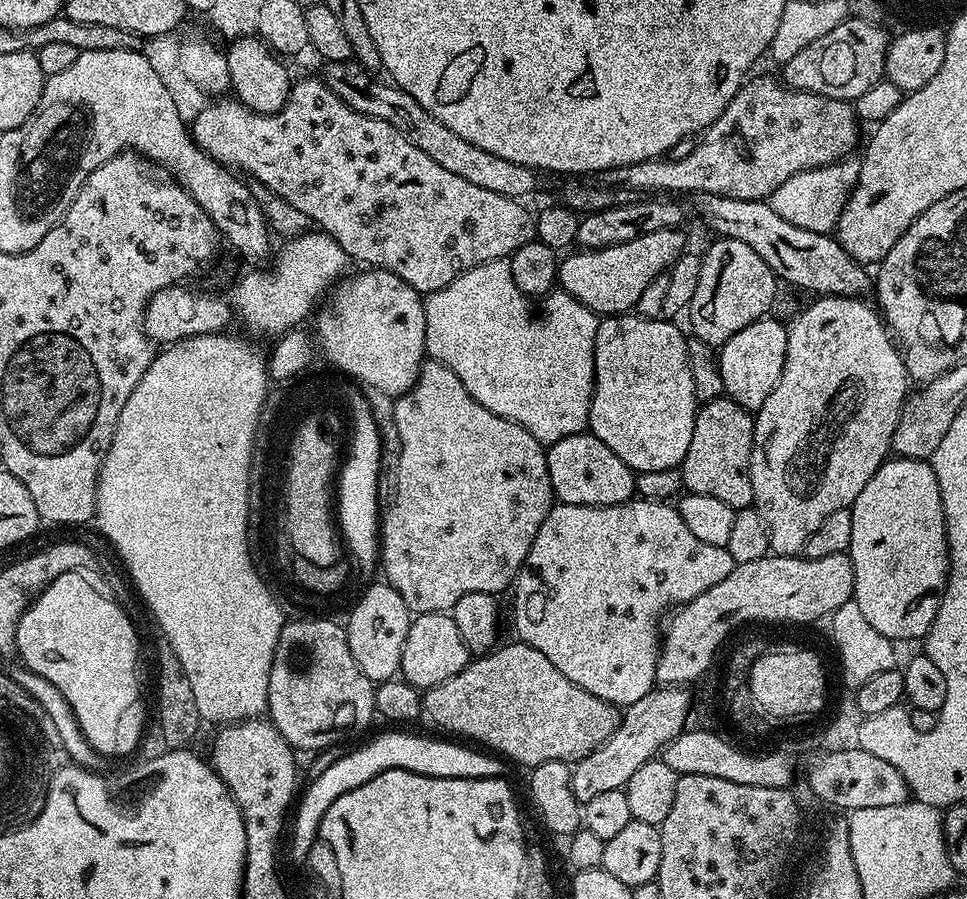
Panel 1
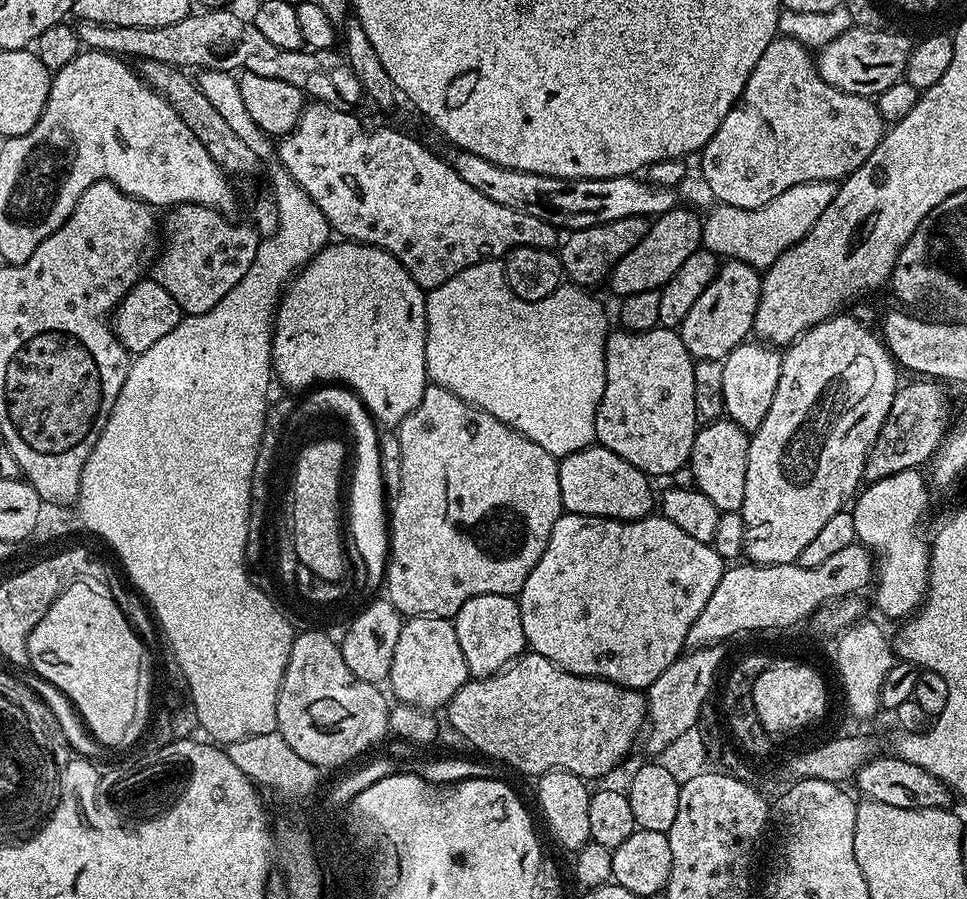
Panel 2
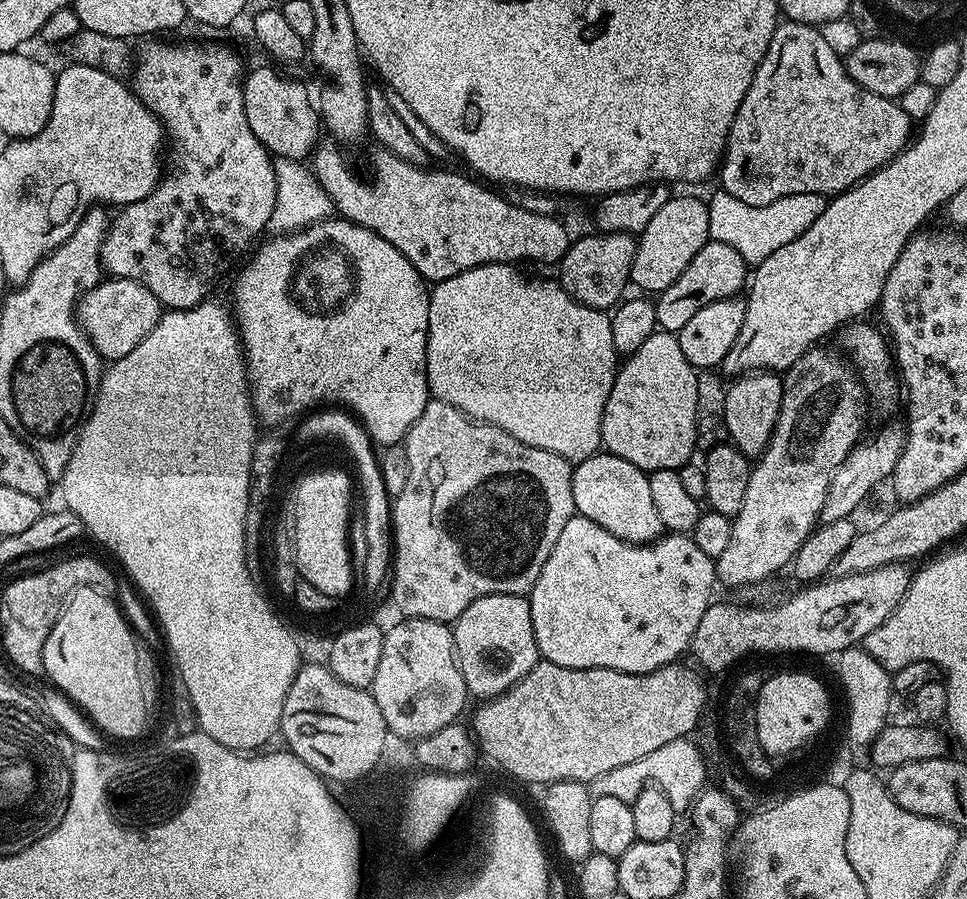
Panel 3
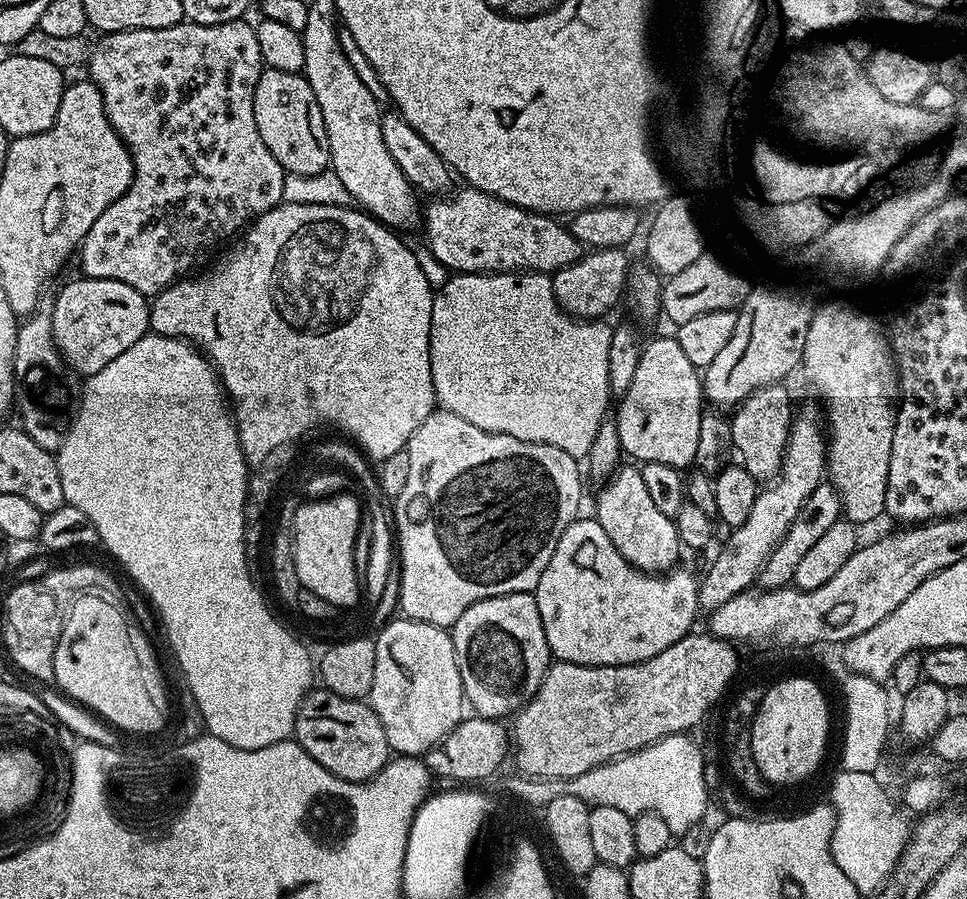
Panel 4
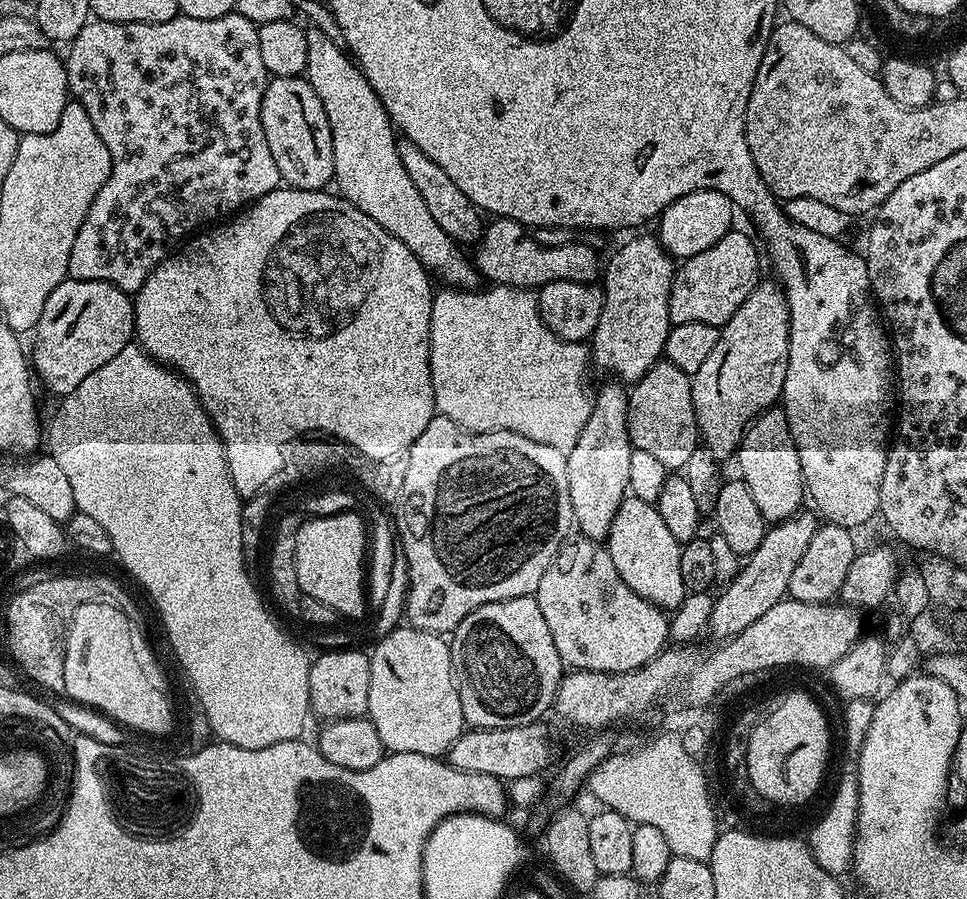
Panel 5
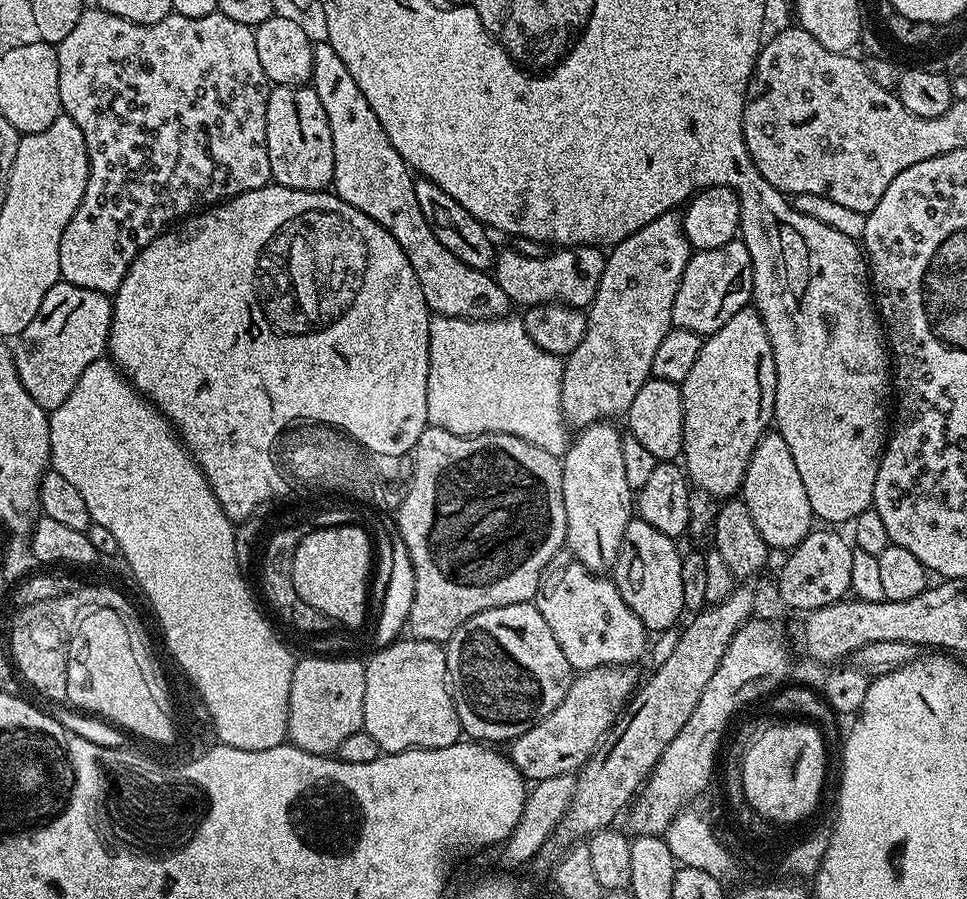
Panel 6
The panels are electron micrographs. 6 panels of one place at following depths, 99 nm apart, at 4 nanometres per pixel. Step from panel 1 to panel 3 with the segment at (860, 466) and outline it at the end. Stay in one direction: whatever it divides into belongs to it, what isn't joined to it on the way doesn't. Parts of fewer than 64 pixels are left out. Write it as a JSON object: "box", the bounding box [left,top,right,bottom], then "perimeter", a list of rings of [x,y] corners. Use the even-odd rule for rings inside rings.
{"box":[716,346,866,588],"perimeter":[[[824,346],[809,348],[798,362],[783,373],[784,389],[778,422],[772,431],[766,450],[751,465],[746,482],[746,498],[742,510],[732,520],[730,546],[716,562],[716,578],[728,588],[740,588],[743,584],[756,584],[768,580],[775,572],[789,567],[798,554],[798,546],[815,530],[820,511],[830,490],[830,478],[842,466],[842,462],[861,439],[860,423],[864,420],[866,388],[859,375],[854,374],[849,361],[843,355],[831,352]]]}

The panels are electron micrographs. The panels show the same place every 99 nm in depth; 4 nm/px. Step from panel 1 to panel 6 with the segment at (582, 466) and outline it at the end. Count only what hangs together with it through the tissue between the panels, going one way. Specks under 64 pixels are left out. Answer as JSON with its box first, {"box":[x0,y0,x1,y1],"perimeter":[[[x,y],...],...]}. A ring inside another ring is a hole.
{"box":[618,518,685,633],"perimeter":[[[639,518],[628,521],[624,544],[620,547],[618,561],[618,587],[622,598],[638,614],[638,618],[649,633],[668,628],[680,612],[685,611],[682,586],[682,552],[676,549],[677,541],[662,534],[650,522]]]}

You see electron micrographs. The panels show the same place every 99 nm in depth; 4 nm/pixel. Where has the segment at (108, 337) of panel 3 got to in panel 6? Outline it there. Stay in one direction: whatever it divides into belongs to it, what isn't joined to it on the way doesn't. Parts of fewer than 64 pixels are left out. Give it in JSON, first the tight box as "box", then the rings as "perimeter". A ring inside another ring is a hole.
{"box":[14,282,112,408],"perimeter":[[[57,282],[42,298],[42,306],[18,337],[14,359],[22,386],[45,408],[56,408],[74,390],[82,370],[90,362],[101,359],[108,347],[108,335],[112,329],[112,300],[105,293],[77,284]]]}

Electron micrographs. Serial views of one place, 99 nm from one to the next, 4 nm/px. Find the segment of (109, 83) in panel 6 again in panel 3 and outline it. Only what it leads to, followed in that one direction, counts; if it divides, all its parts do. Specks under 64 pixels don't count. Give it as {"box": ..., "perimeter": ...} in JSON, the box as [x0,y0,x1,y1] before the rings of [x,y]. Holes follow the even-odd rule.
{"box":[100,42,278,309],"perimeter":[[[156,42],[145,43],[148,45],[141,52],[139,50],[138,55],[135,57],[134,71],[130,76],[130,87],[136,93],[136,97],[164,125],[166,140],[170,148],[172,144],[172,164],[176,169],[169,176],[167,173],[149,196],[133,204],[125,204],[117,211],[120,212],[117,216],[115,213],[106,238],[102,242],[100,262],[103,271],[109,277],[117,280],[133,280],[142,286],[146,286],[146,290],[150,290],[150,294],[154,294],[154,298],[158,298],[158,302],[165,309],[197,308],[199,304],[204,303],[205,300],[213,295],[212,287],[232,267],[235,269],[253,251],[257,241],[265,235],[268,223],[270,222],[270,214],[274,214],[274,198],[278,195],[278,182],[274,180],[274,166],[272,165],[274,157],[267,148],[262,146],[262,142],[258,142],[254,130],[250,130],[250,122],[246,122],[246,106],[244,105],[246,67],[244,68],[244,64],[240,61],[238,53],[231,52],[228,48],[183,48],[180,44],[152,43]]]}

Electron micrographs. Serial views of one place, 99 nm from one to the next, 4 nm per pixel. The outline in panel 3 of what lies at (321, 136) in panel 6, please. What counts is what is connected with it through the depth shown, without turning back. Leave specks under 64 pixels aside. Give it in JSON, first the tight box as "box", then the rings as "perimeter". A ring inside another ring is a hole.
{"box":[244,68,322,161],"perimeter":[[[256,68],[244,78],[246,122],[273,157],[307,161],[318,147],[322,117],[311,96],[296,80],[283,80],[272,68]],[[317,139],[317,140],[316,140]]]}

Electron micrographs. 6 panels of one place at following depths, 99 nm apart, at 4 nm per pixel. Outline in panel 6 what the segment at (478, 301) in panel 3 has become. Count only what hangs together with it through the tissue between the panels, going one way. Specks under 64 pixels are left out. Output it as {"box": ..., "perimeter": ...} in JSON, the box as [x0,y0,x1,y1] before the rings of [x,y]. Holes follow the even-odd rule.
{"box":[428,315,570,458],"perimeter":[[[433,315],[428,321],[428,349],[430,350],[430,370],[428,371],[428,418],[435,427],[445,428],[455,436],[483,436],[485,432],[505,432],[511,436],[522,438],[542,450],[546,450],[551,456],[560,458],[568,451],[570,432],[566,427],[564,410],[562,408],[562,378],[564,377],[564,360],[561,357],[542,350],[526,334],[523,319],[508,320],[509,318],[469,318],[466,316],[441,316]]]}

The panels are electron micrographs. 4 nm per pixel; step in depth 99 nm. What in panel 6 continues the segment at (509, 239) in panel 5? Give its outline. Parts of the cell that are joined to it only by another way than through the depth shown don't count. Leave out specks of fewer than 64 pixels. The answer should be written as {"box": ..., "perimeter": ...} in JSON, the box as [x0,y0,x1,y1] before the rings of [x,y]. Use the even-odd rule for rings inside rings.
{"box":[494,246,606,310],"perimeter":[[[572,246],[567,250],[552,250],[552,252],[539,256],[527,256],[515,250],[497,251],[494,261],[494,279],[499,288],[508,295],[509,301],[516,300],[523,306],[535,306],[545,303],[546,298],[551,298],[556,302],[563,302],[571,307],[581,310],[587,309],[593,298],[596,297],[596,287],[602,278],[602,270],[606,259],[605,253],[596,246]]]}

